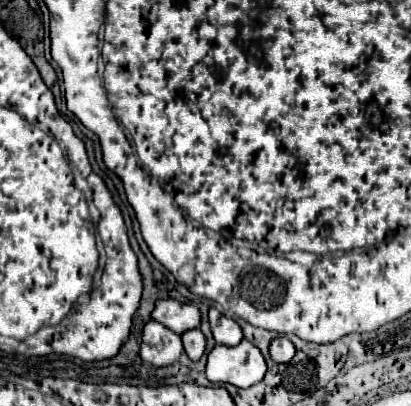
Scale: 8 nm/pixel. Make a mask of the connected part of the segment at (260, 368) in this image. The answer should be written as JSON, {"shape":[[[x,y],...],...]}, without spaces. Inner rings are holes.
{"shape":[[[242,340],[238,346],[214,346],[208,354],[206,378],[216,384],[232,384],[236,388],[250,388],[266,374],[266,362],[260,350]]]}

